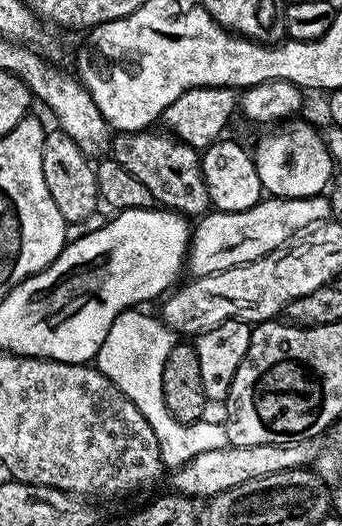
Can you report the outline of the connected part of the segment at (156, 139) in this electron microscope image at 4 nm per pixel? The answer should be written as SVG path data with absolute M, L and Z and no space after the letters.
M158 129L136 130L133 134L114 135L111 143L113 160L124 166L154 196L160 207L184 216L202 216L208 213L211 197L203 179L203 167L197 152L189 144L179 141L170 133L158 134Z

